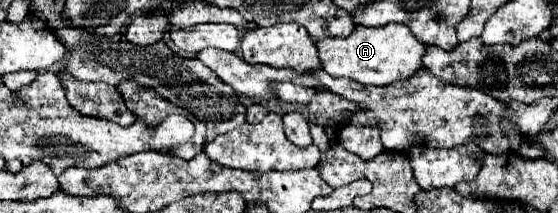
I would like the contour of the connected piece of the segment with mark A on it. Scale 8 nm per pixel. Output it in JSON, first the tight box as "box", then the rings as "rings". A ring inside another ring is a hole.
{"box":[317,24,427,86],"rings":[[[385,24],[381,28],[357,26],[347,38],[327,38],[317,42],[317,50],[323,70],[329,76],[351,78],[365,86],[387,86],[399,80],[407,80],[423,68],[421,58],[427,52],[427,44],[417,40],[403,24]]]}

